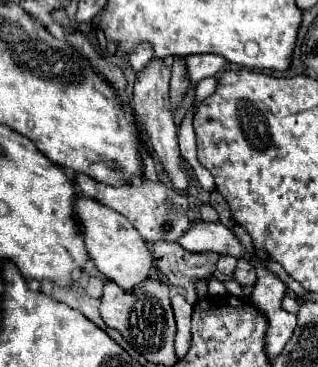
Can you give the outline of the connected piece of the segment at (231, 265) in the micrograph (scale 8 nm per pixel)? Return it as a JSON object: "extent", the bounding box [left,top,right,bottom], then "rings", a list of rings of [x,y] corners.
{"extent":[217,255,237,277],"rings":[[[223,255],[223,257],[219,259],[219,263],[217,263],[217,269],[219,269],[223,275],[227,275],[227,277],[233,275],[235,267],[237,267],[237,259],[235,259],[235,257],[227,257],[227,255]]]}

